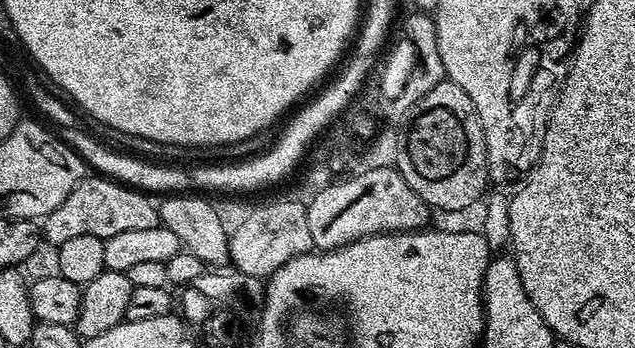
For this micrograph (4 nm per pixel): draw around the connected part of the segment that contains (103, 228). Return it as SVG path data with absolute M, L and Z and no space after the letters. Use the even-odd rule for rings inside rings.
M87 176L75 185L57 209L42 219L41 234L46 245L48 242L51 248L58 248L65 244L65 240L73 240L73 236L104 239L117 236L117 232L129 232L132 228L157 228L160 225L158 205L144 191L132 190L130 186L102 176Z

